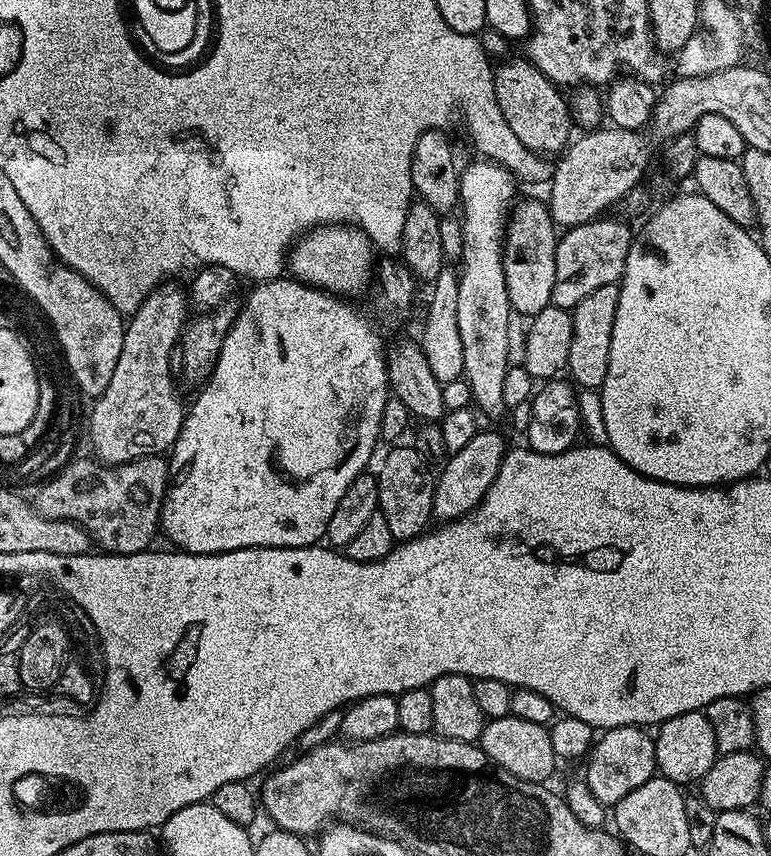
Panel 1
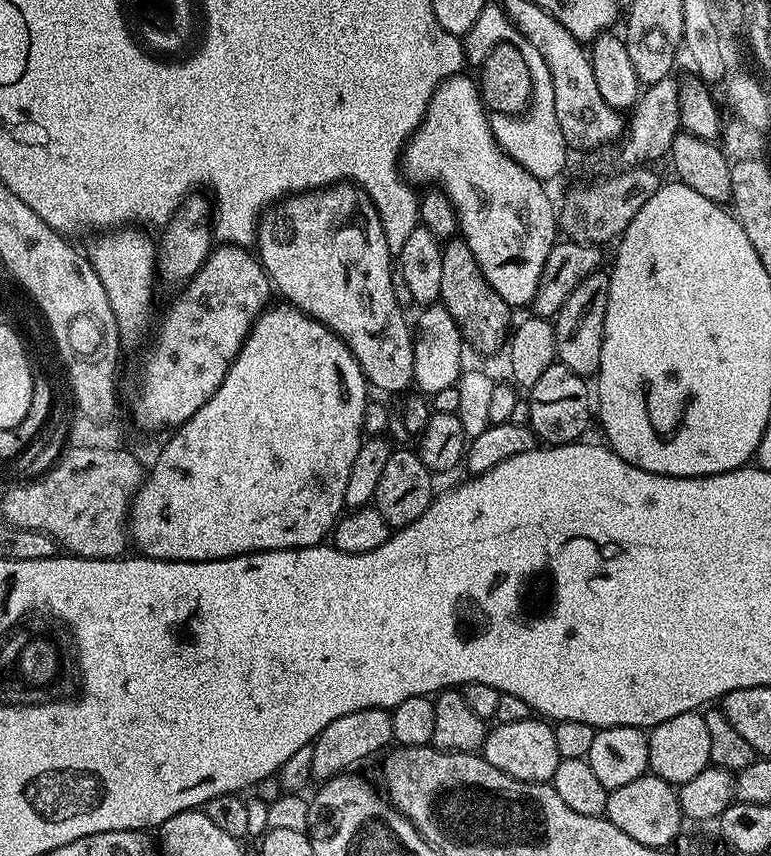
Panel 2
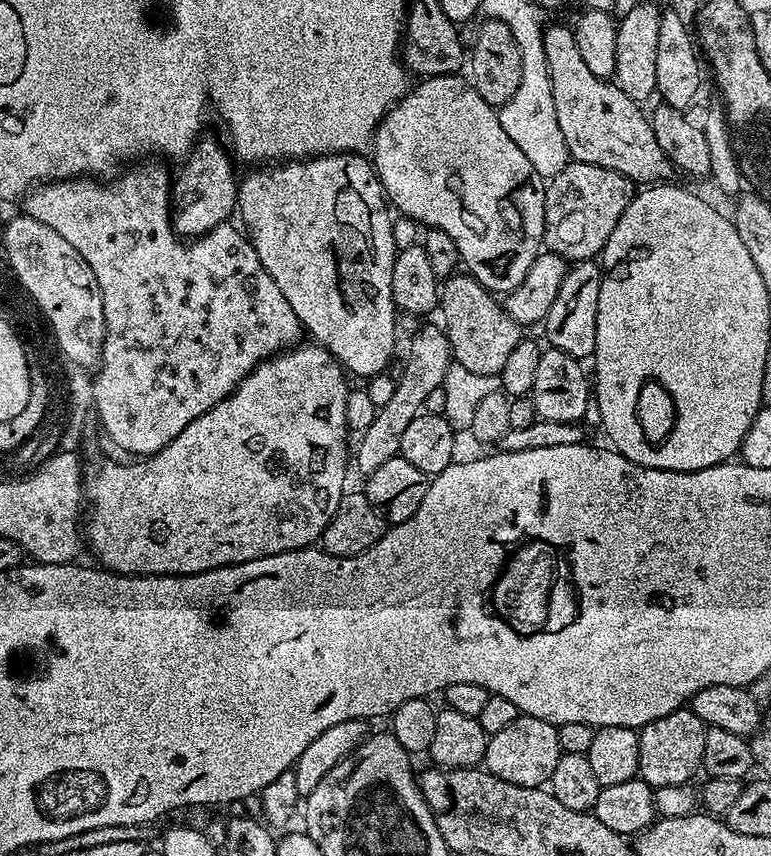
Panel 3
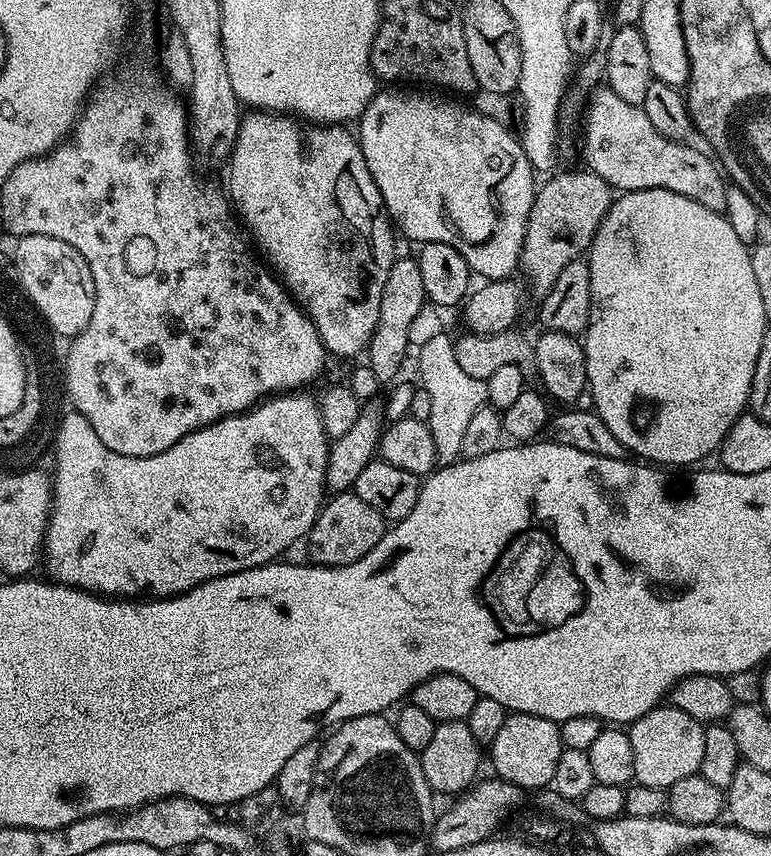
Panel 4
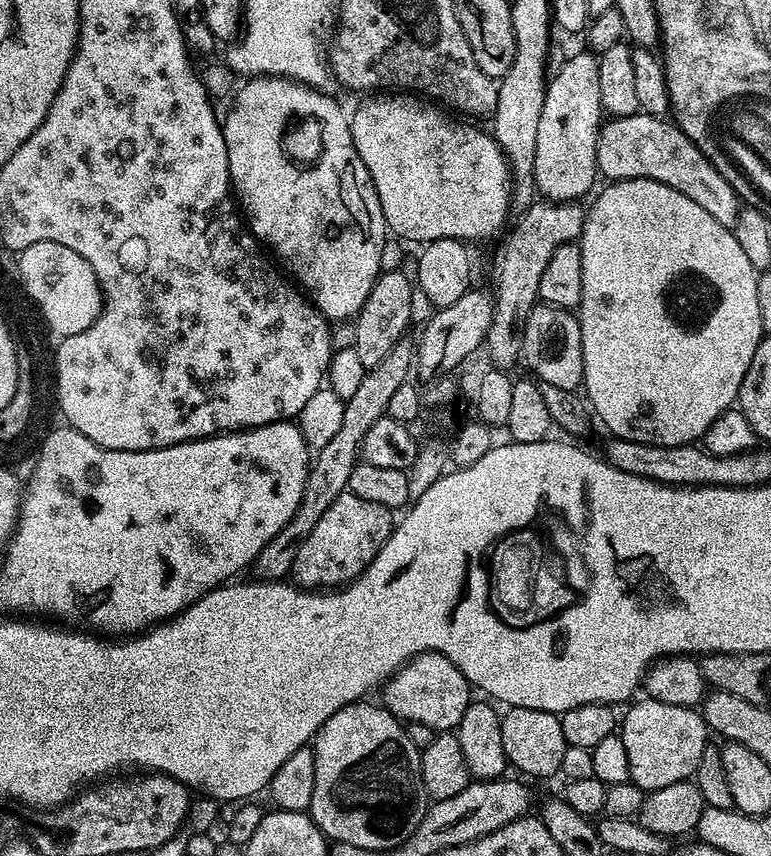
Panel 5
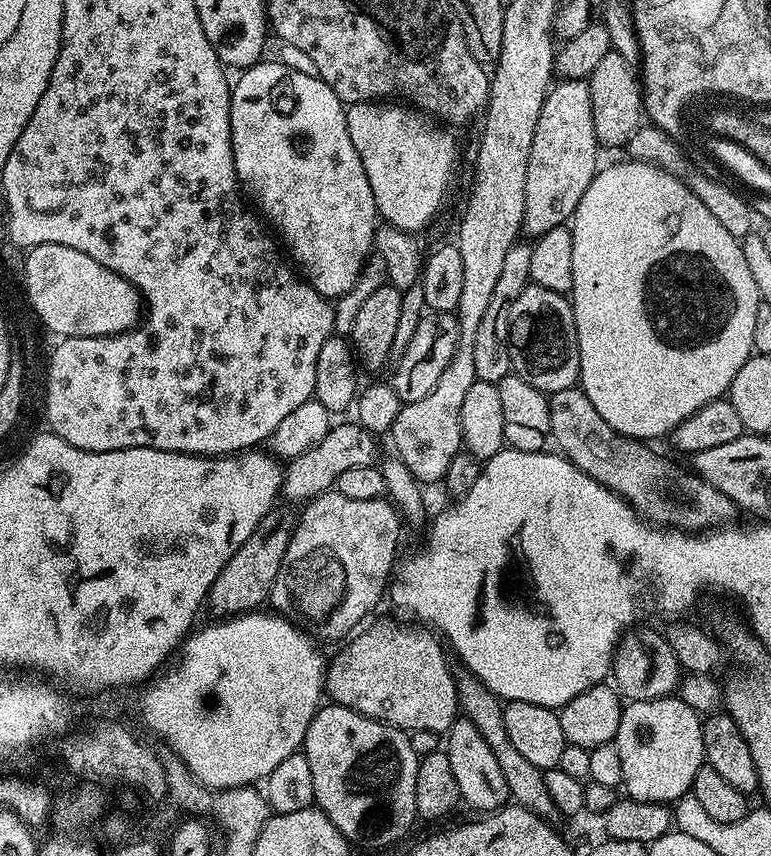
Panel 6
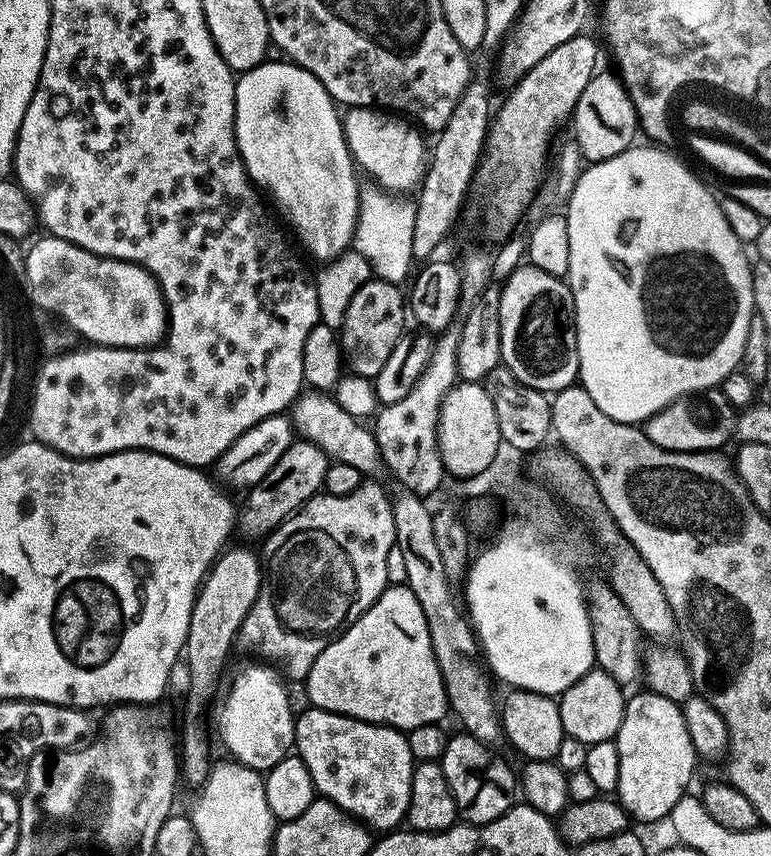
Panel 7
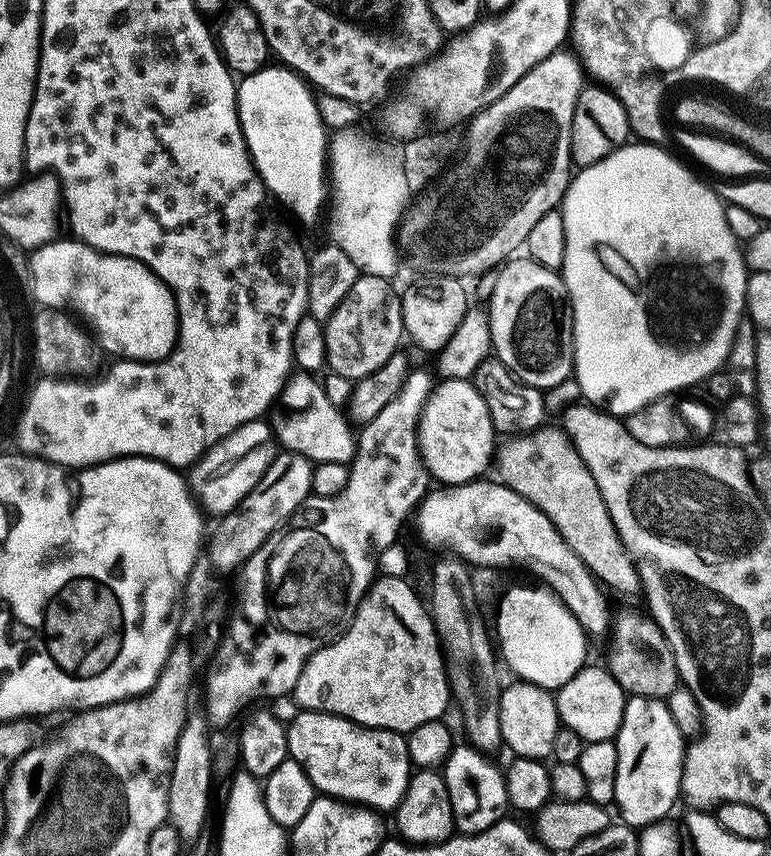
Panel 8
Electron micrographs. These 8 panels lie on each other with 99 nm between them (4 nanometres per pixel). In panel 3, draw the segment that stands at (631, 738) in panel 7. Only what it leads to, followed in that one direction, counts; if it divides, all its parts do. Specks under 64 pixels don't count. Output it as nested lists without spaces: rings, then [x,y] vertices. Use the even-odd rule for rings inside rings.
[[[691,707],[679,708],[677,712],[666,714],[666,718],[658,718],[644,728],[639,729],[638,742],[638,773],[639,779],[653,788],[662,786],[678,786],[689,783],[692,775],[701,771],[704,763],[704,747],[706,725],[693,714]]]

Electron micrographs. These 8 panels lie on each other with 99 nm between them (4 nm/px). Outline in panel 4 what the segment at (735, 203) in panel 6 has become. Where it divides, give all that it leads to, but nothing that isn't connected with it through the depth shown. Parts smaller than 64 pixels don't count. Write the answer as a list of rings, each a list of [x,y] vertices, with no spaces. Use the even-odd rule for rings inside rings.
[[[600,86],[595,89],[597,91],[588,100],[588,109],[584,112],[584,160],[587,171],[598,174],[598,178],[602,178],[617,193],[637,192],[638,190],[650,190],[651,188],[661,188],[662,190],[674,190],[674,194],[682,194],[682,198],[690,198],[694,202],[698,202],[698,206],[706,206],[706,210],[714,210],[723,213],[726,206],[726,177],[718,167],[717,161],[713,159],[707,152],[699,152],[694,150],[691,143],[681,142],[679,140],[671,140],[662,134],[658,134],[658,130],[654,130],[654,126],[650,126],[650,118],[646,118],[643,107],[639,104],[631,104],[630,102],[622,102],[622,98],[618,98],[618,94],[614,94],[614,90],[610,90],[607,86]]]

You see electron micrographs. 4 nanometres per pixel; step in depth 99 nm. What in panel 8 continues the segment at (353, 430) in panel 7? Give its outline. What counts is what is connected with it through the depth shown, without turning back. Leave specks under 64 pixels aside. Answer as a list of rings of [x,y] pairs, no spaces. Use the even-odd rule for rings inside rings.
[[[293,371],[283,389],[281,390],[280,404],[286,408],[287,413],[274,424],[275,439],[281,449],[287,452],[298,453],[313,463],[324,463],[326,461],[338,462],[339,464],[351,463],[355,455],[356,436],[351,432],[351,423],[347,420],[345,413],[334,404],[331,404],[326,396],[323,383],[309,371]]]

